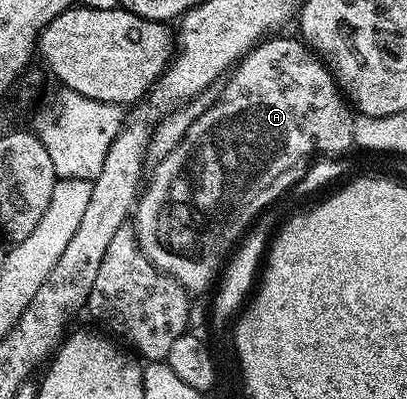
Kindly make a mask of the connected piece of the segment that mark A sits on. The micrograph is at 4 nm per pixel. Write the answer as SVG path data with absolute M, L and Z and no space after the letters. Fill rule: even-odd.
M270 36L258 42L237 63L217 102L215 98L193 121L191 128L187 128L183 140L179 140L179 144L175 144L175 148L156 163L153 179L150 182L148 179L137 199L135 229L141 250L164 274L170 274L194 295L214 285L219 271L249 226L273 206L276 198L296 187L303 167L310 159L314 156L341 156L348 146L354 145L355 114L345 95L337 89L337 82L329 73L328 66L304 41L296 37L277 37L281 36Z

